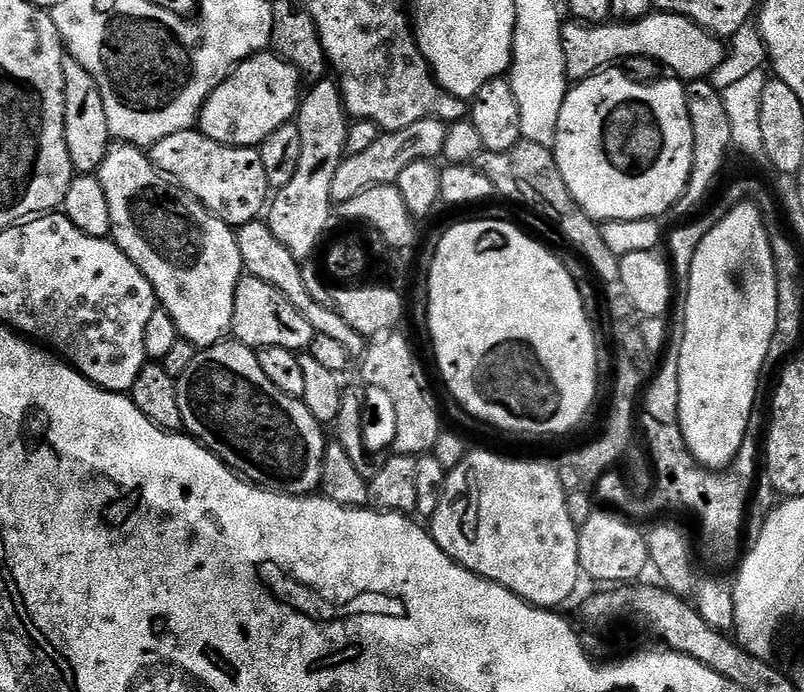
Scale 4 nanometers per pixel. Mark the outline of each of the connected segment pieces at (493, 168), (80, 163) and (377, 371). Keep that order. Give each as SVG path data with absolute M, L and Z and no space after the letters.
M521 139L508 152L481 152L474 166L482 170L486 178L490 178L497 197L517 200L521 209L535 212L537 216L547 220L559 232L561 241L588 265L593 277L601 285L619 285L620 257L607 248L600 233L600 224L591 220L586 210L582 210L582 206L578 206L578 202L570 194L562 178L562 170L558 170L555 151L549 145Z
M65 55L62 62L64 75L64 133L66 150L70 154L72 171L76 174L99 173L114 137L106 122L106 106L102 106L102 94L98 84L73 56Z
M400 330L373 336L367 341L359 364L361 378L370 387L384 392L385 398L392 403L392 420L396 423L396 433L392 436L391 451L397 456L417 458L431 453L442 431L440 412L431 400L432 388L428 385L428 376L424 373L411 342Z

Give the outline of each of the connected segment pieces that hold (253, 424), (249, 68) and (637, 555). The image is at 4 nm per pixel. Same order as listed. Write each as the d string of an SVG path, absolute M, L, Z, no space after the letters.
M229 338L219 344L197 351L194 362L190 362L190 367L176 379L176 389L178 390L178 411L182 414L182 422L184 423L183 431L212 451L237 476L243 476L252 484L258 484L260 487L268 488L272 492L282 492L286 496L311 496L319 489L326 443L325 429L316 421L314 414L310 414L310 410L306 410L303 399L290 394L282 394L282 390L278 390L278 386L274 386L274 382L270 382L270 378L266 378L265 372L262 371L262 366L258 366L258 358L253 349L247 348L235 339Z
M271 50L256 52L208 95L200 111L198 130L214 142L233 144L235 148L255 148L270 138L278 126L295 117L301 99L300 71Z
M593 510L590 518L586 521L586 526L580 528L578 534L578 562L580 563L580 571L585 577L588 576L592 580L597 580L600 586L628 586L633 582L639 581L644 571L649 571L649 554L647 535L643 531L639 532L635 528L631 519L625 518L623 515L617 514L612 510L604 510L608 512L600 512Z

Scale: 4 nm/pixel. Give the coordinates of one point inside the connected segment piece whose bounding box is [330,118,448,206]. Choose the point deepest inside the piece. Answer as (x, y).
(381, 163)

